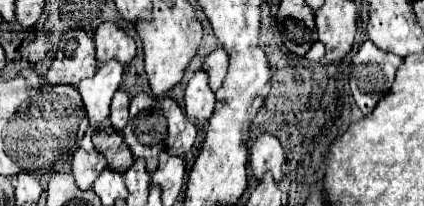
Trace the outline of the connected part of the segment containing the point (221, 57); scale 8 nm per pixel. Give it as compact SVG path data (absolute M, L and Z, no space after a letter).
M216 48L212 54L208 54L202 68L210 76L210 88L216 92L228 72L228 54L224 52L224 48Z

